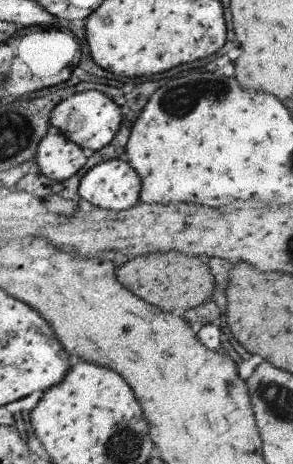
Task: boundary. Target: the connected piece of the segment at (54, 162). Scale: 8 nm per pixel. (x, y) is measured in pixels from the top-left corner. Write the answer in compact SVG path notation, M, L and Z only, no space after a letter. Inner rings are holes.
M50 130L37 150L37 162L41 173L58 184L78 176L87 165L90 152L58 130Z

